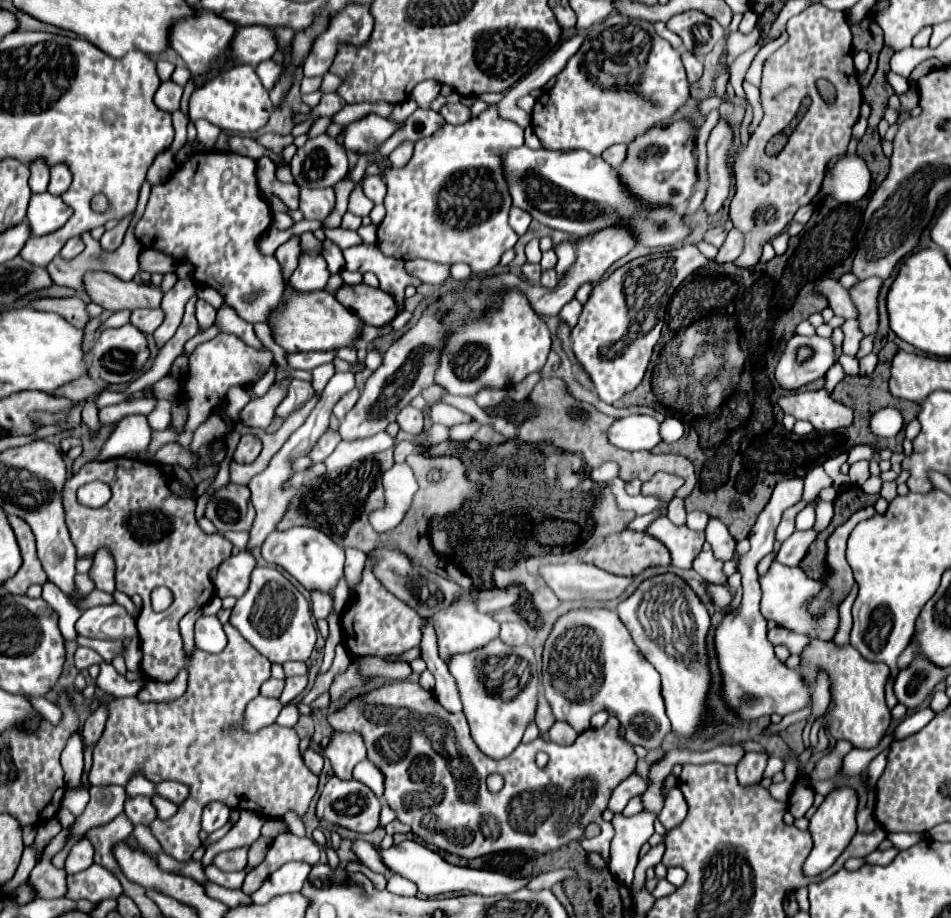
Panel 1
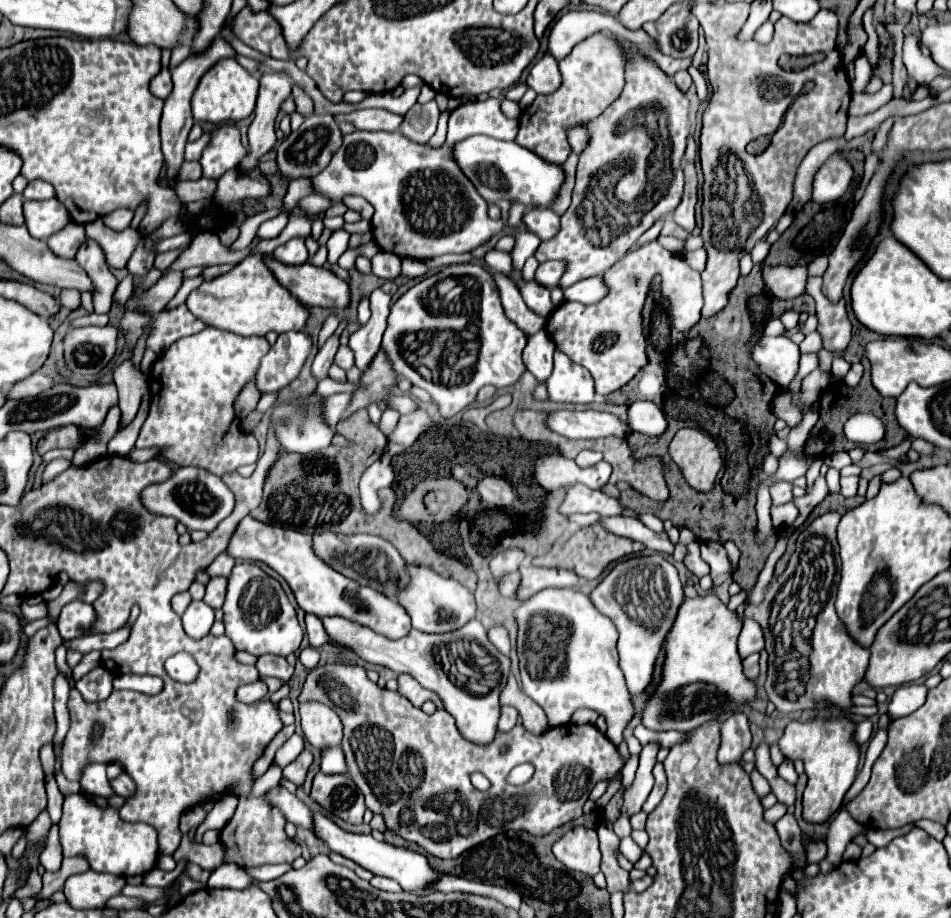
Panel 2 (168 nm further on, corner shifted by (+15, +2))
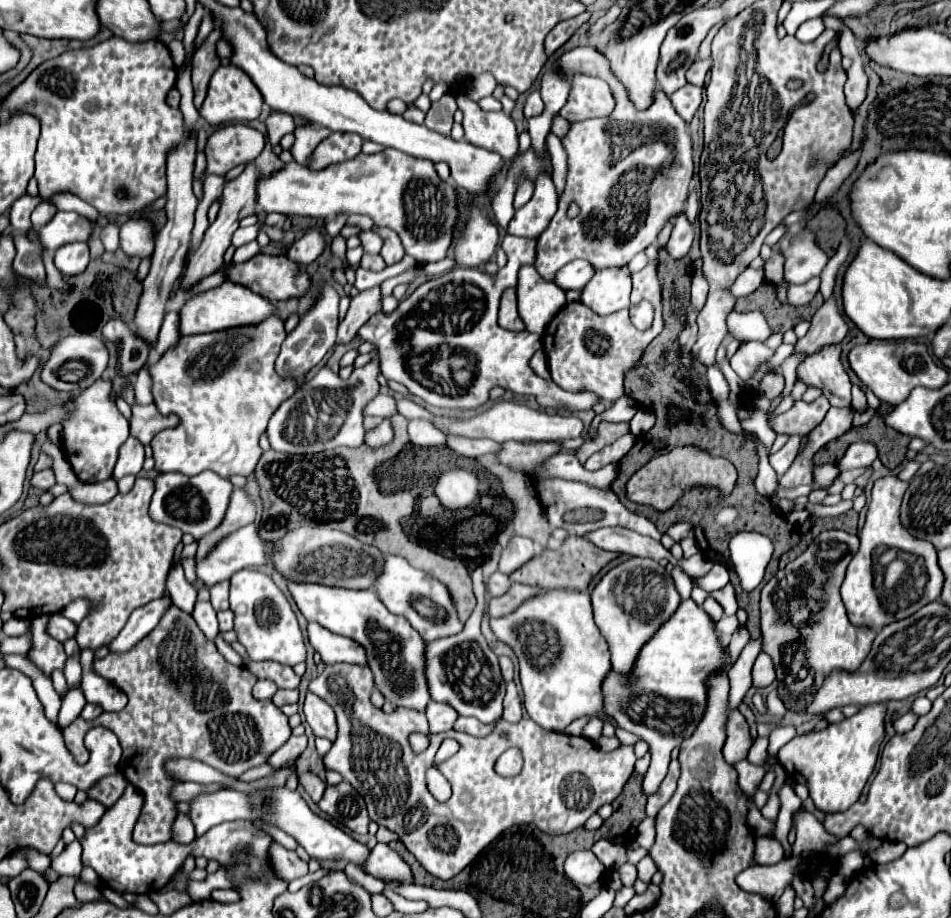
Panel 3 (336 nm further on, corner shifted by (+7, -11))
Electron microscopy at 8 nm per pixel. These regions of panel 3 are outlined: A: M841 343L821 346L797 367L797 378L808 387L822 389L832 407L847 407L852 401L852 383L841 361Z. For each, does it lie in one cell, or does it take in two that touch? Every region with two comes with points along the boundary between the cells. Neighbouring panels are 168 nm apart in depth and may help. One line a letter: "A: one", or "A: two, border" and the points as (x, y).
A: one

